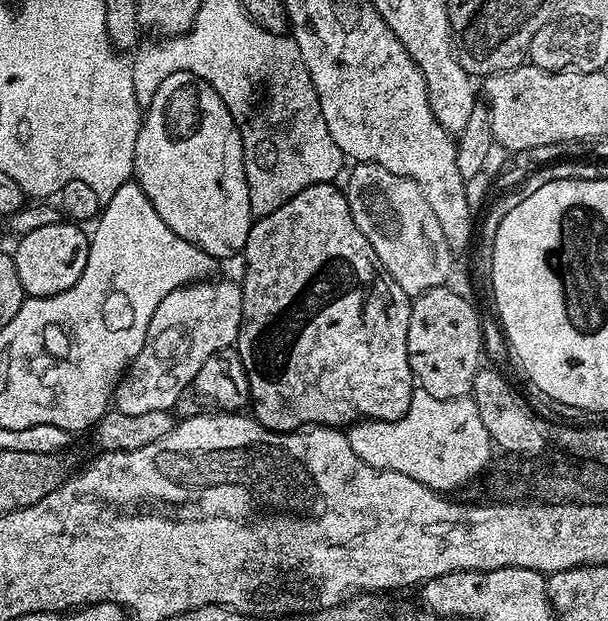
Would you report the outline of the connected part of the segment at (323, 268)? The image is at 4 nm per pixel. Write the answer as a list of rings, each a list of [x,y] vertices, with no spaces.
[[[335,182],[310,185],[302,189],[302,193],[290,197],[290,201],[282,205],[282,209],[274,209],[274,213],[259,216],[253,222],[250,237],[246,237],[242,252],[245,267],[244,279],[242,278],[244,323],[234,347],[240,352],[240,360],[246,369],[251,414],[271,431],[298,431],[309,425],[351,425],[359,419],[379,419],[381,423],[394,423],[410,409],[414,390],[412,370],[406,353],[406,329],[410,325],[412,308],[410,297],[394,280],[389,279],[380,266],[370,241],[366,241],[362,229],[354,225],[347,194],[341,188],[339,191],[336,186]]]

